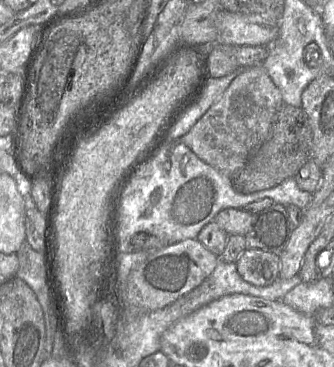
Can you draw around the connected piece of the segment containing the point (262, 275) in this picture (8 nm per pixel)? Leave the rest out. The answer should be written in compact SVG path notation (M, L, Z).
M246 249L235 264L240 277L257 287L269 286L279 278L280 258L270 252Z

